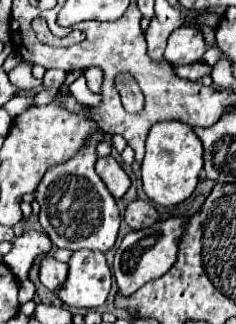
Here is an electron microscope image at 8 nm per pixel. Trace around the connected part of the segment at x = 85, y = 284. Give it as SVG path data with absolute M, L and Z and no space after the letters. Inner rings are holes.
M77 250L69 258L69 272L55 296L73 308L99 308L111 290L113 276L103 254Z

